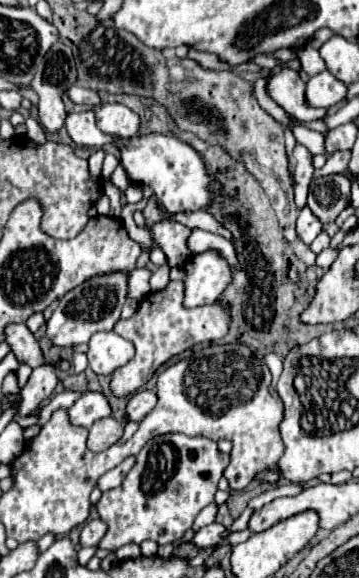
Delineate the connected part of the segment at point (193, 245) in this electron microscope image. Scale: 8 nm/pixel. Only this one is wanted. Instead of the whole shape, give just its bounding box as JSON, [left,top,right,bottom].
[187,230,239,272]

